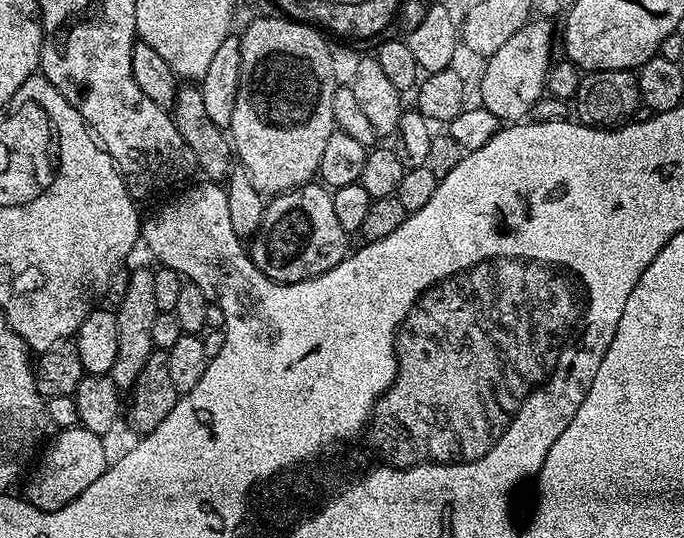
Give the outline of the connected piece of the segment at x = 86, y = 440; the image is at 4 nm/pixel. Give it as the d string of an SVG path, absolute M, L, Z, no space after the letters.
M79 426L65 428L55 435L56 441L49 446L44 457L39 457L40 465L31 469L32 477L30 472L28 485L22 491L23 499L43 512L53 512L78 498L89 486L94 486L98 478L102 478L110 463L108 452L104 449L105 437Z

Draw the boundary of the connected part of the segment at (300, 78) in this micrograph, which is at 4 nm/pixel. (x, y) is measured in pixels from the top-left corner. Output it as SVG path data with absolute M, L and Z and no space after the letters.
M284 14L276 16L260 16L257 20L252 20L248 24L248 29L242 32L240 36L240 45L242 46L242 74L240 75L240 85L238 94L234 102L234 114L230 125L230 139L238 157L239 167L244 168L249 175L250 182L261 194L279 194L289 192L292 188L300 188L303 184L315 181L320 171L322 154L326 147L326 142L330 139L333 130L329 124L332 119L332 68L329 68L328 52L325 52L324 44L320 42L321 29L307 23L299 24L296 20L287 20Z

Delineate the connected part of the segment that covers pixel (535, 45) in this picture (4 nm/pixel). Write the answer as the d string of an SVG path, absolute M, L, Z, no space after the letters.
M544 18L529 19L528 23L522 26L522 30L514 34L514 38L509 38L499 50L494 50L494 54L486 59L486 70L482 74L482 107L490 110L490 114L494 114L502 122L523 121L528 115L530 106L534 106L534 102L545 95L548 72L554 64L552 28L548 24L551 23Z

